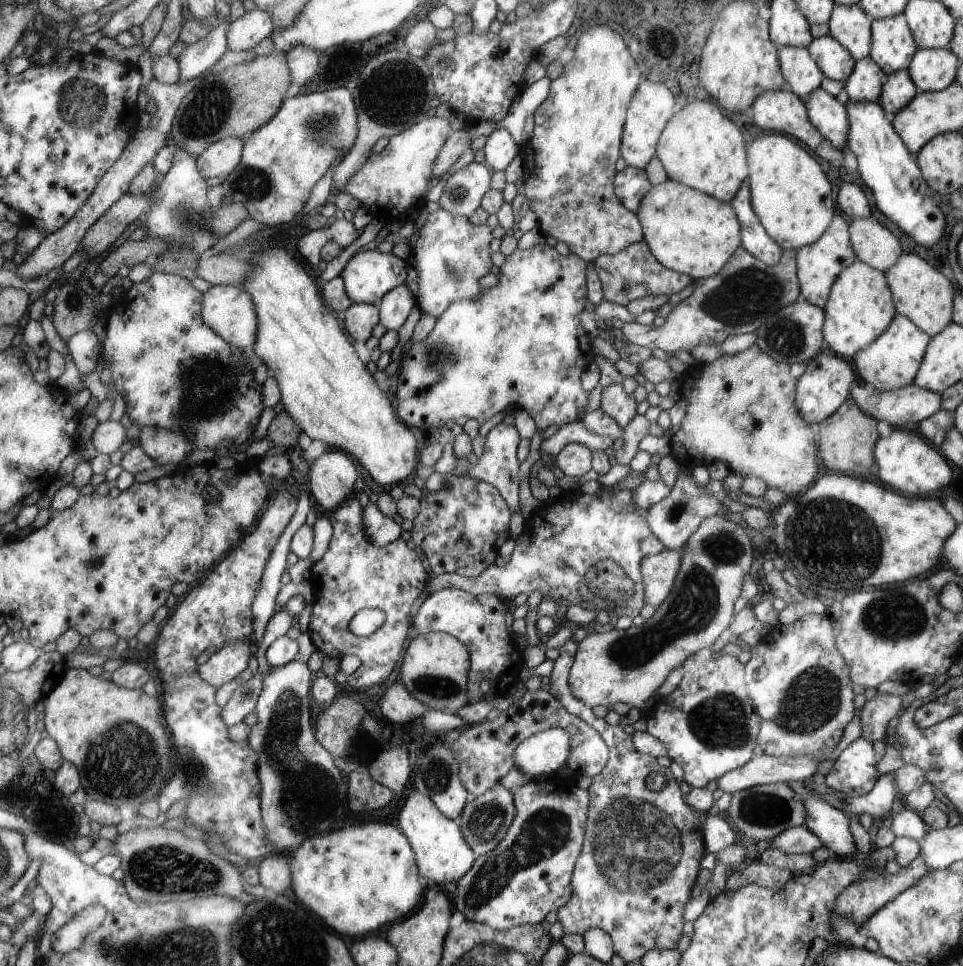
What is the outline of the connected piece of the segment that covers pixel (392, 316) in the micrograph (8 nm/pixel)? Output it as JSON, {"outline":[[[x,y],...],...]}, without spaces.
{"outline":[[[404,283],[386,293],[378,304],[380,305],[380,324],[387,329],[398,331],[417,302],[408,285]]]}

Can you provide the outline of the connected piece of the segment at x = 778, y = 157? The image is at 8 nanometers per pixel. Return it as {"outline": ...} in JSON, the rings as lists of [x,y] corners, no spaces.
{"outline":[[[770,132],[748,145],[751,206],[762,227],[783,250],[797,251],[823,237],[834,217],[832,184],[810,152],[779,132]]]}

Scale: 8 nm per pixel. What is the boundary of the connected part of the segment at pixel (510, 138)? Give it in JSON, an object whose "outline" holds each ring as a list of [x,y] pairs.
{"outline":[[[506,127],[496,128],[484,146],[484,164],[494,171],[505,170],[518,154],[515,136]]]}

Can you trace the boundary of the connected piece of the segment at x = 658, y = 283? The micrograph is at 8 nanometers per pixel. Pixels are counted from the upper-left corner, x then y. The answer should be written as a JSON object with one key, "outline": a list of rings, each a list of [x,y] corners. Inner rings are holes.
{"outline":[[[644,239],[627,246],[618,254],[601,254],[593,262],[593,265],[601,282],[603,298],[619,306],[626,306],[630,300],[634,300],[634,298],[644,299],[646,296],[654,297],[657,305],[672,294],[680,293],[688,284],[694,283],[694,280],[687,274],[665,267],[652,254],[649,244]]]}

